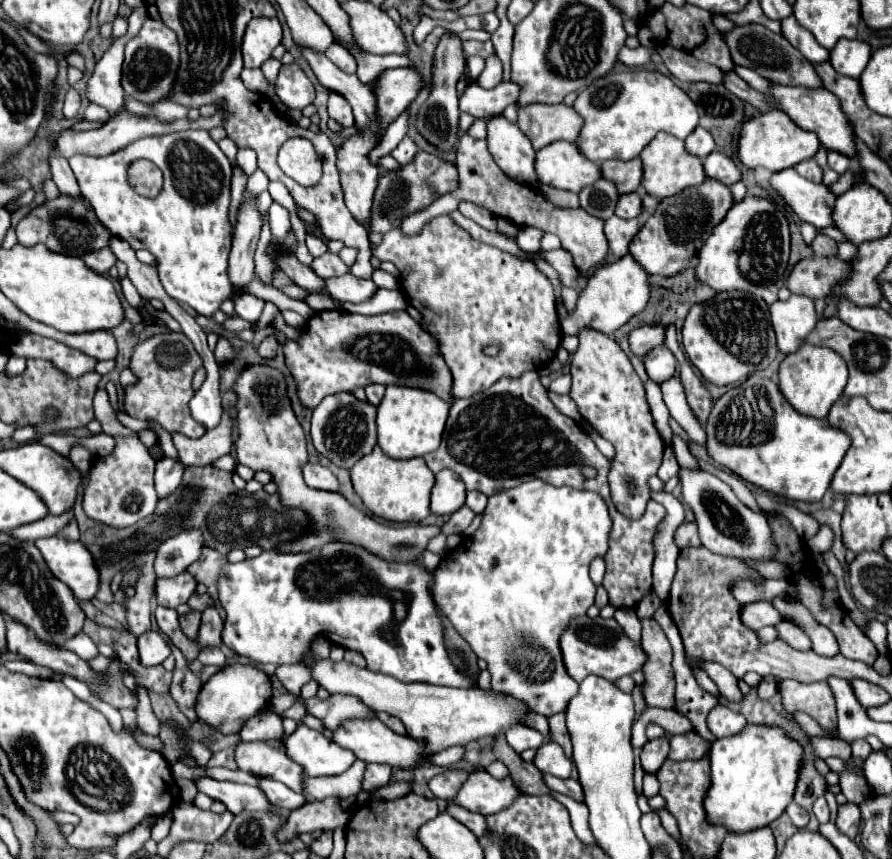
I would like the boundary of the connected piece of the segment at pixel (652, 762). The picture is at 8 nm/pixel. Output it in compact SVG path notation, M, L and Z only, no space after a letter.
M668 734L664 738L658 740L650 740L644 744L640 760L642 760L642 768L646 774L656 774L660 770L660 764L664 764L666 756L668 756Z

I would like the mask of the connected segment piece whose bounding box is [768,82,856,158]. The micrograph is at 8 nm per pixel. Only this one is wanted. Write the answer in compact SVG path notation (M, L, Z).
M770 82L770 84L772 84L772 92L768 92L768 94L772 96L772 100L776 100L776 110L782 110L784 114L788 114L800 128L814 132L826 150L836 150L840 154L854 158L854 154L856 154L854 128L848 122L848 118L844 116L840 102L836 100L836 96L832 96L832 92L828 92L826 88L784 86L784 84L776 84L776 82Z

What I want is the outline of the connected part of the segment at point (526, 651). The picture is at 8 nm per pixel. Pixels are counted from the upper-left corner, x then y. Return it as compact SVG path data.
M532 480L532 482L524 482L516 488L510 488L510 490L504 490L504 492L498 492L496 496L490 496L488 498L488 506L484 510L484 516L482 516L482 524L480 528L464 538L454 550L450 550L440 566L436 568L436 604L438 608L446 614L446 618L452 622L452 626L460 632L460 636L464 636L464 640L468 640L468 644L472 646L474 654L478 658L484 658L486 664L488 664L488 672L492 676L492 688L496 688L496 692L504 692L516 700L522 700L528 704L530 710L542 714L542 716L552 716L556 712L564 712L566 706L568 706L568 700L578 692L578 684L568 676L566 668L564 668L564 662L562 662L562 652L560 652L560 646L558 646L558 640L560 640L560 634L564 632L564 628L568 626L570 618L574 616L584 616L586 610L594 604L594 594L596 594L596 586L592 584L592 580L588 578L588 568L590 568L590 562L596 558L596 556L604 556L608 552L608 536L610 536L610 530L612 530L612 518L608 514L608 508L606 508L606 502L596 494L596 492L588 492L588 490L576 490L576 488L568 488L568 486L562 486L562 488L556 488L556 486L550 486L542 480Z

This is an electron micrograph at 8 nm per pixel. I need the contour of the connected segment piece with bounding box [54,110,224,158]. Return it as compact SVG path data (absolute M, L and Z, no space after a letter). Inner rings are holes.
M122 110L116 118L108 120L104 128L100 130L90 130L90 132L76 132L72 128L66 128L62 130L56 138L54 138L54 146L58 150L60 156L64 158L72 158L74 154L86 154L86 156L106 156L106 154L112 154L120 148L124 148L126 144L138 140L138 138L144 138L144 136L156 136L156 134L168 134L168 132L180 132L180 130L194 130L194 128L204 128L204 130L210 130L214 126L220 126L224 122L224 114L222 112L216 112L212 118L198 118L196 122L190 122L186 118L182 120L176 120L172 124L162 124L154 118L138 118L126 110Z

